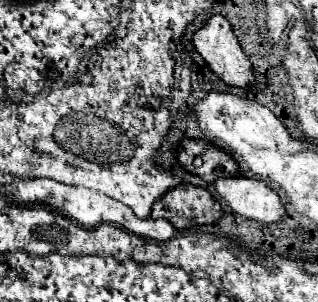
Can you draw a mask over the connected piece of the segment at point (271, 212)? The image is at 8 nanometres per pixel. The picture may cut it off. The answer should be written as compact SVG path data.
M242 176L218 178L214 182L214 190L238 216L258 222L274 222L284 216L280 196L260 180Z

